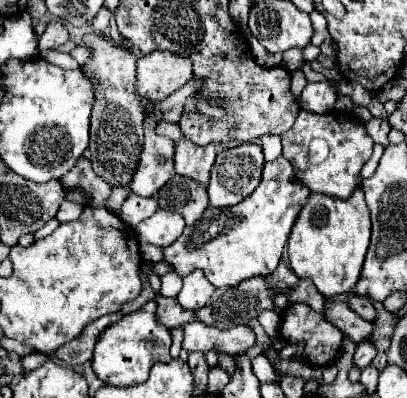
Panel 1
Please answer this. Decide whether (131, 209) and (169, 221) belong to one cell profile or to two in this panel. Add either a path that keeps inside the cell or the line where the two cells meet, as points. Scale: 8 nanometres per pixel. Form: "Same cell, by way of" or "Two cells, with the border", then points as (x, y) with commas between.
Two cells, with the border (135, 229), (140, 225), (140, 222), (143, 222), (146, 218), (152, 216), (152, 214), (154, 214), (154, 212), (156, 212), (156, 210), (159, 209)

